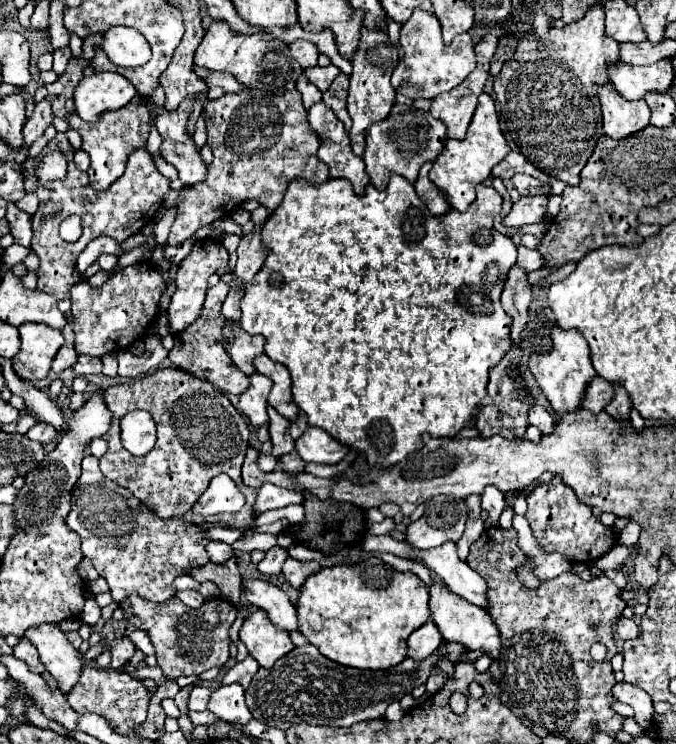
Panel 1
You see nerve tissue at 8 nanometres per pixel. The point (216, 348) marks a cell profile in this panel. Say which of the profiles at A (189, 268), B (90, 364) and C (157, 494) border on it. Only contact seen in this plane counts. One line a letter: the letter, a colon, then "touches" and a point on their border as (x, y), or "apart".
A: touches (196, 318)
B: apart
C: touches (200, 379)

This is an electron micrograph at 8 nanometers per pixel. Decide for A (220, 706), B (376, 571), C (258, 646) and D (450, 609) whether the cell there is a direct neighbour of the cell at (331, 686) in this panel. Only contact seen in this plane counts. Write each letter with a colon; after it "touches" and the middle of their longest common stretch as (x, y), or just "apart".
A: touches (247, 705)
B: touches (350, 666)
C: touches (277, 659)
D: touches (459, 644)

